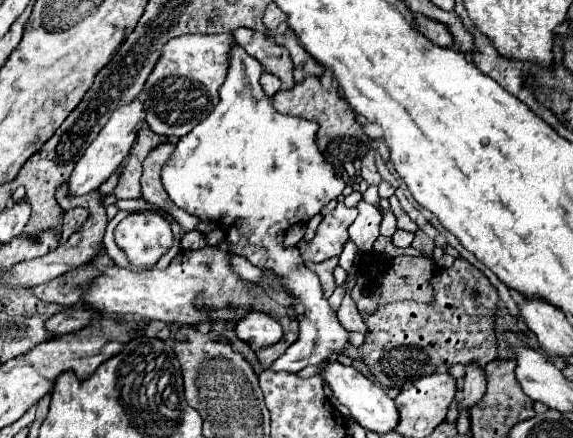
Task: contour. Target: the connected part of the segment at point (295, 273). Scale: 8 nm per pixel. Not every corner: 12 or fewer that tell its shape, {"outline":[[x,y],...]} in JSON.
{"outline":[[239,44],[161,172],[231,254],[305,306],[271,370],[351,346],[285,232],[339,198],[317,122],[279,114]]}

